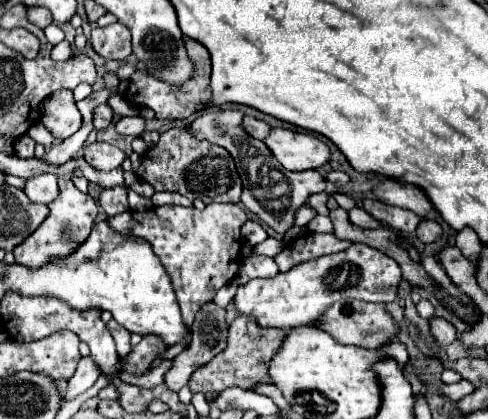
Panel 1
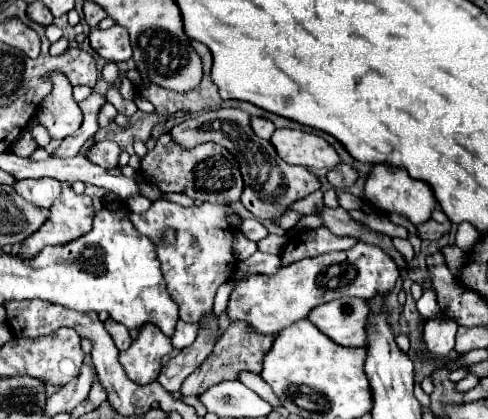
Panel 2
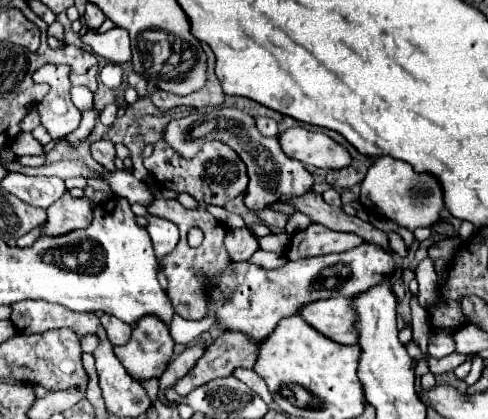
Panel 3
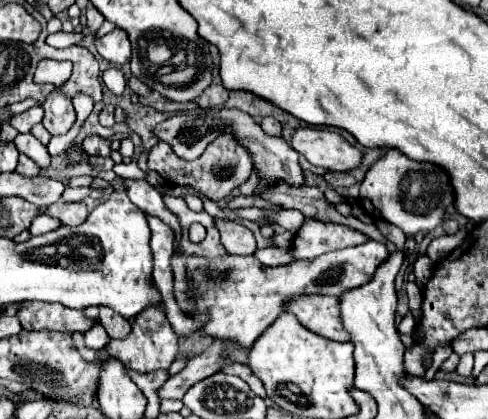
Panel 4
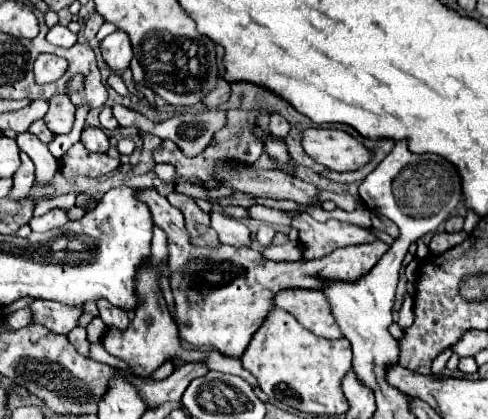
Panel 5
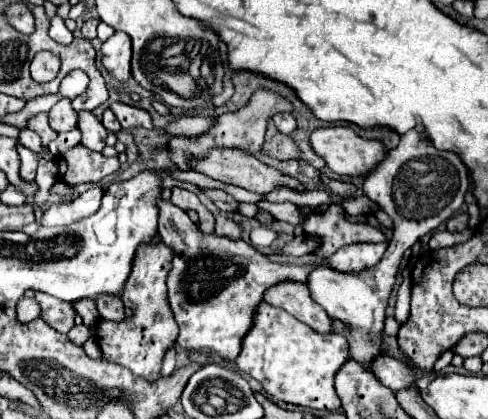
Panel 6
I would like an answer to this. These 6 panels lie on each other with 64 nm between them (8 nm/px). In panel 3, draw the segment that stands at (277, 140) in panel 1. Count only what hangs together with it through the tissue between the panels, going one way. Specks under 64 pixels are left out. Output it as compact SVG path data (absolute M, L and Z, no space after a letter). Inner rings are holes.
M290 128L280 134L280 144L288 156L300 160L302 164L312 164L316 168L340 170L352 164L350 152L324 132Z

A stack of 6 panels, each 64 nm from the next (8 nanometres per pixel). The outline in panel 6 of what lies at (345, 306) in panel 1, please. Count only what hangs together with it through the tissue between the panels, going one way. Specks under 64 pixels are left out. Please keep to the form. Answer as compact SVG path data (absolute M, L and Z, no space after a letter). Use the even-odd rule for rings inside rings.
M282 280L264 292L264 300L276 308L284 308L300 322L308 324L316 332L330 332L330 318L316 302L312 302L306 284L294 280Z

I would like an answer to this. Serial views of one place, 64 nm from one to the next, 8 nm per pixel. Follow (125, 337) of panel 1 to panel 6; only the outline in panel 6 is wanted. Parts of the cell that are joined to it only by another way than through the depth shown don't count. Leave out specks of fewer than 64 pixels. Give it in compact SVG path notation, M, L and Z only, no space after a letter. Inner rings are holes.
M96 296L96 306L100 312L100 318L106 318L106 320L124 318L124 306L120 296Z

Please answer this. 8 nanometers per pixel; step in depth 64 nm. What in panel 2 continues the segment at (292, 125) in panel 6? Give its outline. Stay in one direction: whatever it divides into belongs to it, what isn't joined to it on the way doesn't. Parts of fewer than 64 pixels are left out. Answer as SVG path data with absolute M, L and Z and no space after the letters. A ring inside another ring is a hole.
M252 118L252 130L254 130L260 138L270 140L272 132L276 130L276 126L274 126L272 120L268 120L268 118Z

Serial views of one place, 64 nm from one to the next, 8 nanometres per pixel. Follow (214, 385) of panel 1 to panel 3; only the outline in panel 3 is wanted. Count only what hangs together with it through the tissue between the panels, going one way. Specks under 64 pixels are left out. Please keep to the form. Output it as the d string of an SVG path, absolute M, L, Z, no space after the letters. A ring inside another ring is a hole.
M222 332L196 362L188 376L182 376L172 390L186 396L192 388L202 386L214 378L230 376L236 366L252 368L258 352L258 342L248 340L240 332Z

